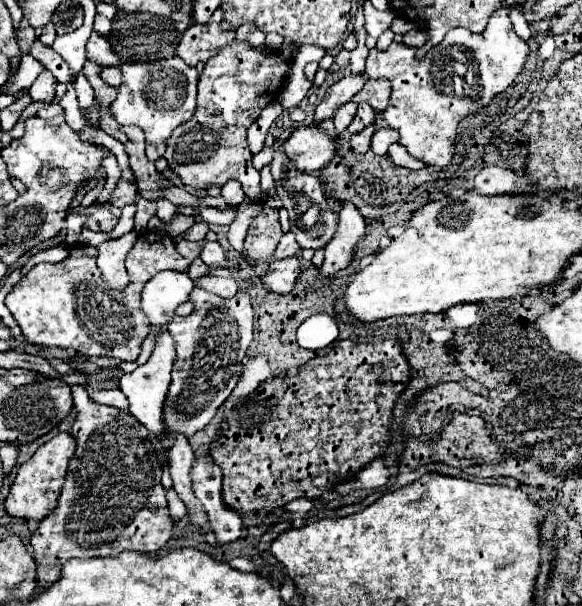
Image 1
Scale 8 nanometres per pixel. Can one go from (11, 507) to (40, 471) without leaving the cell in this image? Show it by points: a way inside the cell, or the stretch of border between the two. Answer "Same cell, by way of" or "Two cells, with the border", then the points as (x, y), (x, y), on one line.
Same cell, by way of (13, 507)

